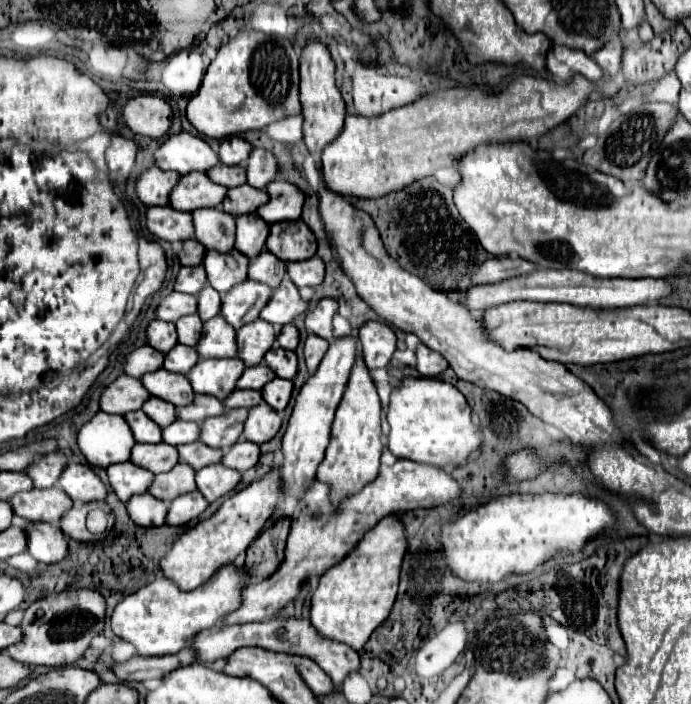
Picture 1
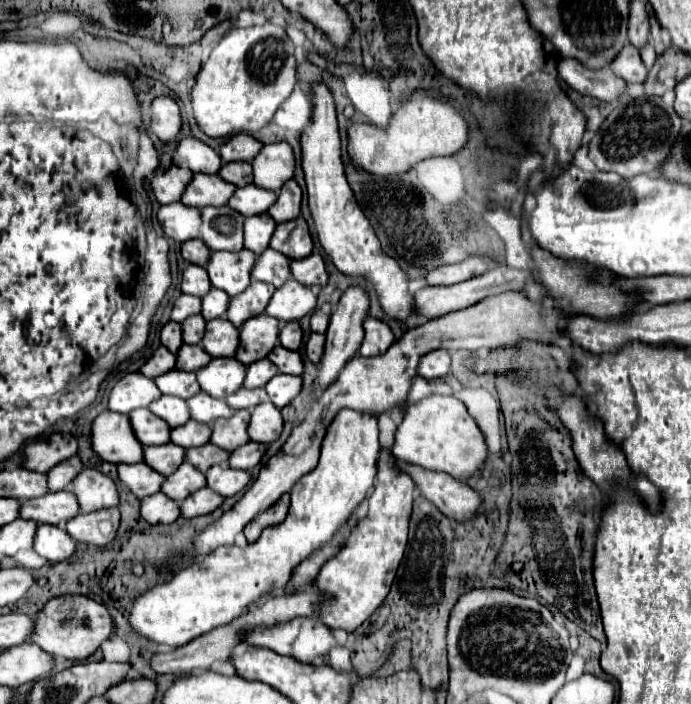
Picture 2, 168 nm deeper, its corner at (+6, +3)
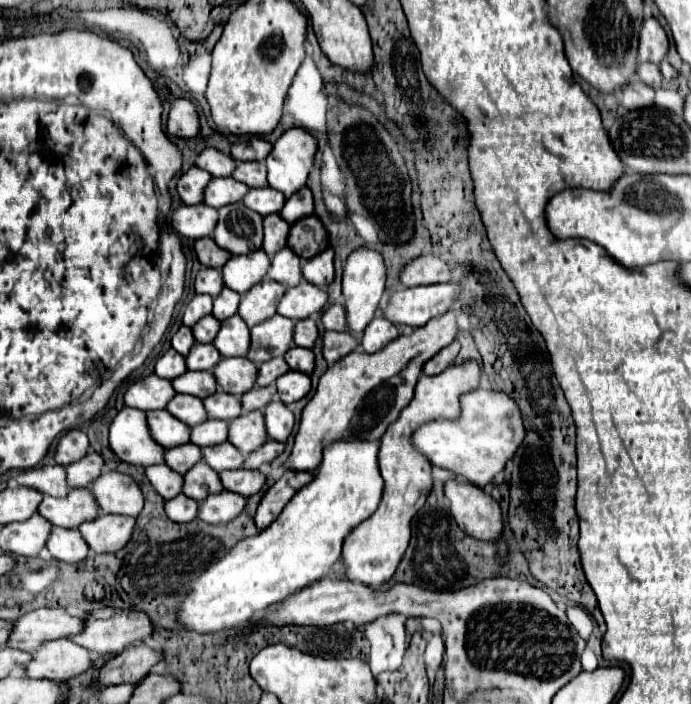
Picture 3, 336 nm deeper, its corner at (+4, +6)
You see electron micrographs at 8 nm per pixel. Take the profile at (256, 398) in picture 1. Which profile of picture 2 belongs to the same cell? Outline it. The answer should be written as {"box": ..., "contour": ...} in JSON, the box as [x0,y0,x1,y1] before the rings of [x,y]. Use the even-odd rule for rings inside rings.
{"box":[227,387,267,411],"contour":[[[241,387],[237,393],[233,393],[233,395],[227,397],[227,405],[231,409],[235,409],[235,411],[237,409],[255,409],[265,399],[267,399],[267,393],[265,393],[263,387],[261,389],[253,389],[253,391]]]}

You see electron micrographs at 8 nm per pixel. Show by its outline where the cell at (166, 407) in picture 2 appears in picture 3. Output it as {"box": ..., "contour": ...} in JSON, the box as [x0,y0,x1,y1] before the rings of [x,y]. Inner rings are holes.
{"box":[167,394,207,426],"contour":[[[175,394],[173,400],[167,404],[167,412],[173,414],[175,418],[179,418],[187,426],[201,424],[207,420],[201,398],[189,396],[189,394]]]}

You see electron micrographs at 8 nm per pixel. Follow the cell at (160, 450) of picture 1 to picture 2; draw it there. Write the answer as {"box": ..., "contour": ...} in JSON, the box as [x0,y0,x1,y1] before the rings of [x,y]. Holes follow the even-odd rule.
{"box":[145,443,185,475],"contour":[[[175,443],[145,447],[145,463],[163,475],[171,475],[185,459],[185,449]]]}

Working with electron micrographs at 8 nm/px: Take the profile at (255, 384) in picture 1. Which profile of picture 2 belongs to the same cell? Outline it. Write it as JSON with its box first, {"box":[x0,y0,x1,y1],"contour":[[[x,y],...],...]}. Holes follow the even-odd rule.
{"box":[243,359,279,387],"contour":[[[269,359],[255,361],[247,367],[247,377],[245,377],[243,385],[245,387],[265,387],[265,383],[269,383],[269,379],[275,377],[277,373],[279,373],[279,369]]]}

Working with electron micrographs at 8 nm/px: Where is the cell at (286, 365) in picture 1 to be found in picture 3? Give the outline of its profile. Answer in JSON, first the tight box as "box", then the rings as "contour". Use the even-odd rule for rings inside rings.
{"box":[285,346,313,374],"contour":[[[291,346],[285,352],[285,362],[289,364],[291,370],[299,370],[305,374],[313,372],[313,352],[309,348],[299,348],[299,346]]]}

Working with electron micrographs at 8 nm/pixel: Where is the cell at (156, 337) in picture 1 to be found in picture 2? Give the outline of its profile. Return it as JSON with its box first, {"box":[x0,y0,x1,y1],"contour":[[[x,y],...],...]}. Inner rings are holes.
{"box":[161,321,183,353],"contour":[[[169,321],[169,323],[161,329],[161,343],[163,343],[171,353],[177,353],[179,347],[183,345],[181,325],[175,323],[175,321]]]}

